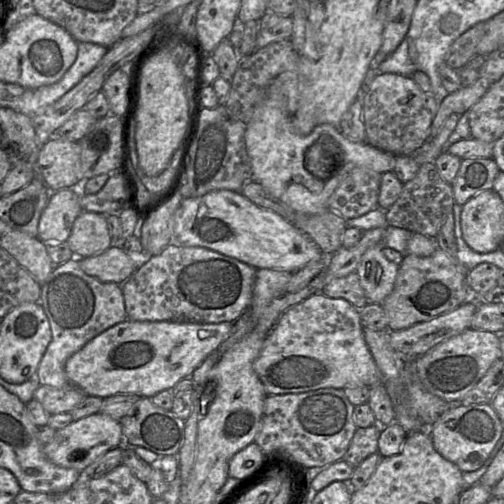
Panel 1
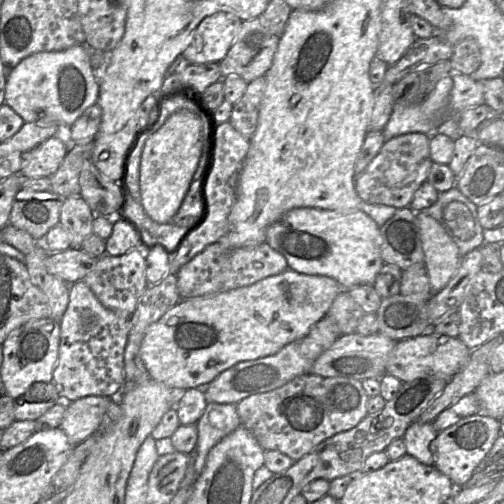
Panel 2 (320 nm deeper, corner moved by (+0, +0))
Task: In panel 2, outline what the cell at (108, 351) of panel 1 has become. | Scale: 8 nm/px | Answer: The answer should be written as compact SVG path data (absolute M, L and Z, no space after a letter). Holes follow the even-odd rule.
M288 268L249 286L181 299L149 326L140 348L141 359L150 378L169 388L204 388L221 372L237 363L273 355L287 344L305 337L327 315L334 299L342 290L342 286L331 277L302 274Z

